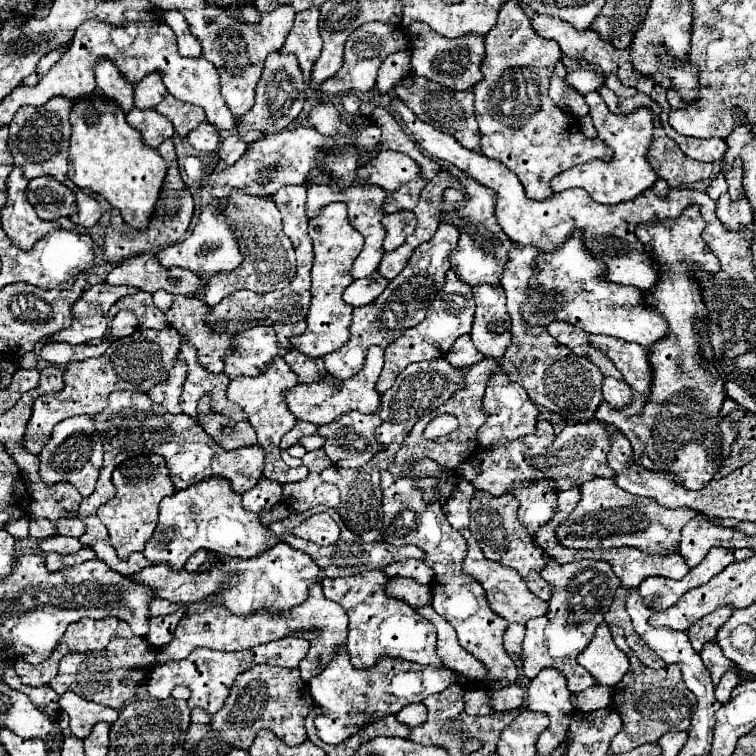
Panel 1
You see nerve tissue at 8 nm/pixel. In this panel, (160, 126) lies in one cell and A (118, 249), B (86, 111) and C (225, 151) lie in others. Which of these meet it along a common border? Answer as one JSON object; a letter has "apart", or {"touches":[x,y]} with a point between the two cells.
{"A":{"touches":[163,141]},"B":{"touches":[140,133]},"C":"apart"}

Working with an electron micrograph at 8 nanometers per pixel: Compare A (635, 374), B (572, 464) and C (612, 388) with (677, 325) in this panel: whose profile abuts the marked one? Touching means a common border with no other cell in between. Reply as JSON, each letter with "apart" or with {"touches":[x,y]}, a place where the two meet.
{"A":{"touches":[652,373]},"B":{"touches":[601,421]},"C":{"touches":[611,406]}}

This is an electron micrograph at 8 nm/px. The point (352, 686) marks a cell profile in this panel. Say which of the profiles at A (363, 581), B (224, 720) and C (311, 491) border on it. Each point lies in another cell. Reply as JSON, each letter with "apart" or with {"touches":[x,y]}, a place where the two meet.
{"A":{"touches":[384,657]},"B":{"touches":[309,694]},"C":"apart"}

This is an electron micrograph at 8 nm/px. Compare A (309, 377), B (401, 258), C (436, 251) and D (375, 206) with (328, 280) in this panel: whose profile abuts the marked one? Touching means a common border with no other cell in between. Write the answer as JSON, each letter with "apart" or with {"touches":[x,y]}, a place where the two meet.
{"A":{"touches":[304,355]},"B":"apart","C":{"touches":[348,337]},"D":{"touches":[351,225]}}

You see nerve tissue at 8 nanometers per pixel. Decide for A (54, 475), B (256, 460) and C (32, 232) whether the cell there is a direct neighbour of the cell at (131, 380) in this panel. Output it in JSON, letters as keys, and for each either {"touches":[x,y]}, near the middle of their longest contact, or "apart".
{"A":{"touches":[62,421]},"B":{"touches":[119,390]},"C":"apart"}

